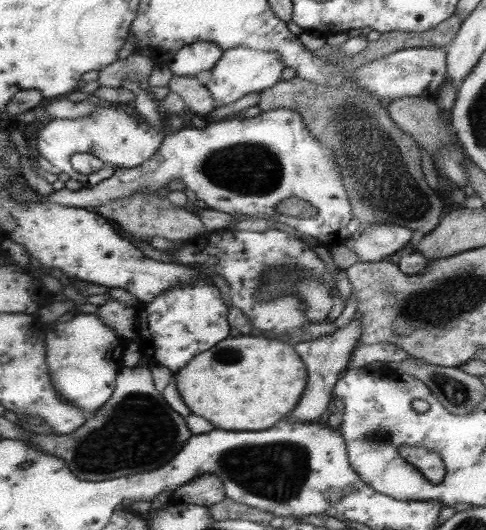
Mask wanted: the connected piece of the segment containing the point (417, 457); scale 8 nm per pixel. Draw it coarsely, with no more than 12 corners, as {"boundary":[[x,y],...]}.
{"boundary":[[400,445],[404,460],[432,484],[444,480],[446,467],[438,452]]}

